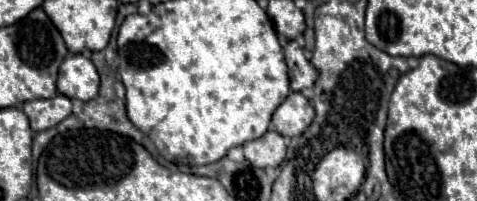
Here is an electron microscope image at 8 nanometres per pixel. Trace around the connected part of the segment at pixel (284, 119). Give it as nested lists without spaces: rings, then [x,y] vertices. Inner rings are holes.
[[[290,92],[290,96],[276,108],[272,116],[274,128],[282,136],[300,136],[314,120],[314,108],[310,106],[308,98],[304,98],[300,92]]]

